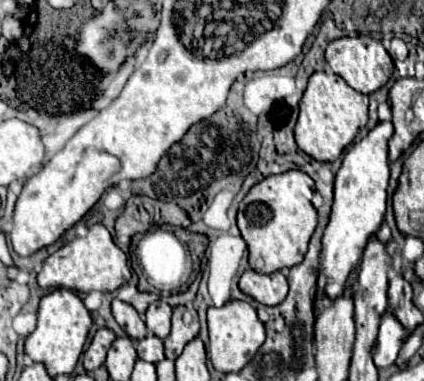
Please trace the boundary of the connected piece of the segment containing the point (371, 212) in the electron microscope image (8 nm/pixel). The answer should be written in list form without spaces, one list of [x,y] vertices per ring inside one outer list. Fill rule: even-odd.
[[[379,122],[361,142],[355,142],[347,150],[341,168],[335,178],[335,200],[329,224],[323,234],[321,252],[321,274],[325,278],[325,292],[335,298],[343,292],[349,272],[361,262],[363,248],[371,234],[375,234],[383,222],[387,206],[387,184],[389,184],[389,158],[387,142],[393,136],[391,122]]]

